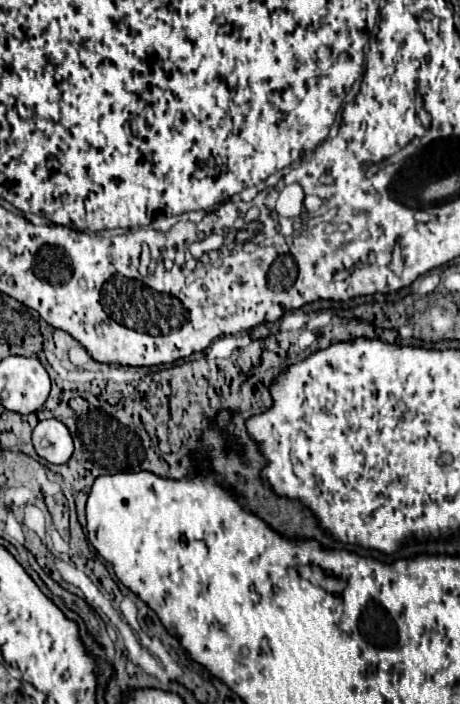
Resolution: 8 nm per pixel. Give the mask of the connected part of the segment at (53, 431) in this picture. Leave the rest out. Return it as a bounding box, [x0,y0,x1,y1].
[32,420,72,464]

